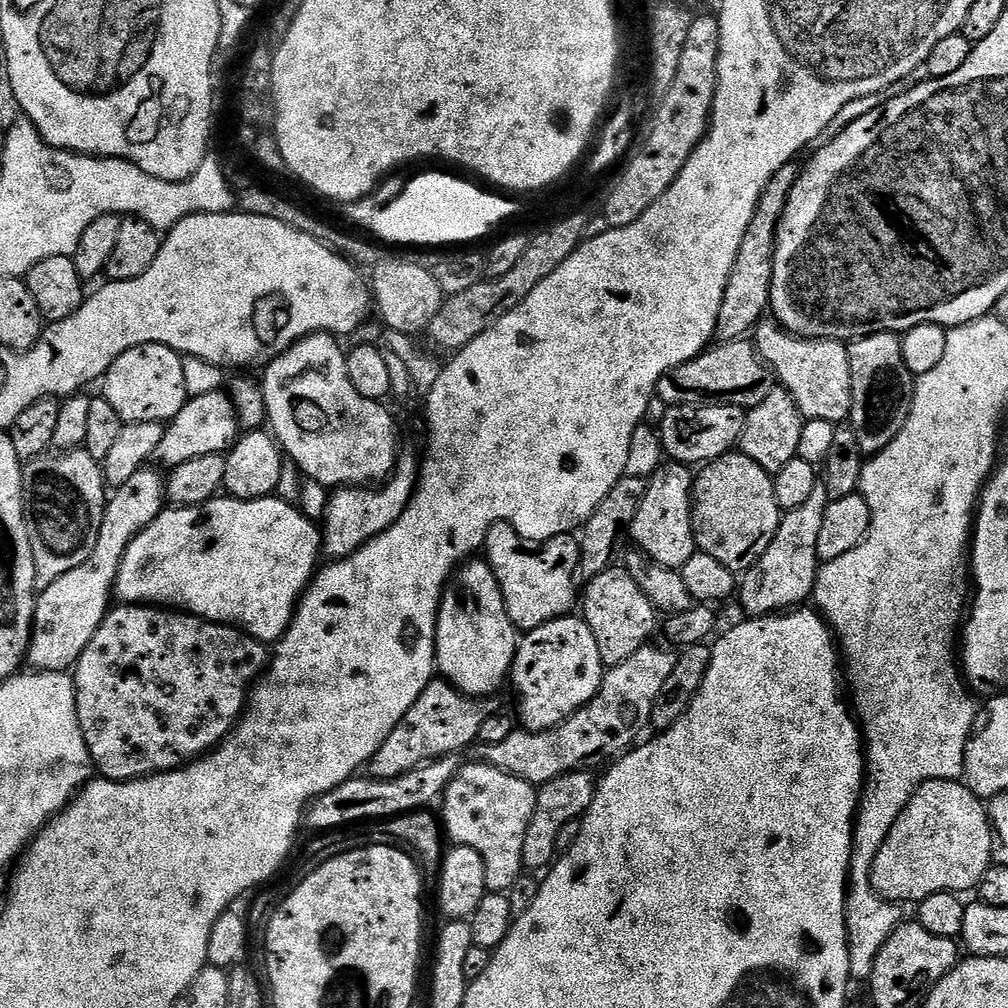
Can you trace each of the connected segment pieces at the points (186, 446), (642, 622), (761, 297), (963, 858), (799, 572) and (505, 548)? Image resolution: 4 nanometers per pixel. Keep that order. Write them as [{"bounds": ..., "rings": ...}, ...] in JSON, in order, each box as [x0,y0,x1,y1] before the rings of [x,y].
[{"bounds":[154,391,237,470],"rings":[[[227,391],[193,396],[185,402],[182,410],[178,410],[176,417],[165,427],[154,460],[161,469],[171,470],[182,466],[182,462],[190,462],[194,458],[206,458],[206,454],[227,453],[237,439],[236,411]]]},{"bounds":[582,566,658,669],"rings":[[[623,566],[607,568],[598,578],[587,581],[585,590],[582,592],[582,618],[590,626],[590,634],[594,634],[594,642],[598,642],[598,654],[602,658],[605,669],[618,666],[634,654],[642,645],[653,639],[652,631],[657,631],[658,613],[656,608],[638,590],[634,578]]]},{"bounds":[715,162,801,341],"rings":[[[796,162],[782,166],[782,170],[778,170],[778,174],[770,178],[770,182],[766,182],[766,190],[762,190],[760,201],[754,210],[754,218],[750,218],[750,226],[746,226],[746,238],[742,238],[742,246],[738,250],[734,270],[730,270],[730,278],[726,282],[722,310],[718,310],[716,323],[715,339],[717,341],[745,339],[756,325],[765,319],[769,311],[776,231],[786,208],[790,190],[794,190],[794,182],[800,176],[800,170],[801,165]]]},{"bounds":[872,780,994,902],"rings":[[[931,780],[926,782],[910,798],[910,802],[898,814],[898,822],[886,834],[886,842],[882,842],[882,850],[878,850],[878,858],[874,858],[872,867],[872,888],[884,900],[901,902],[913,900],[919,902],[930,894],[954,892],[965,894],[977,887],[993,863],[992,841],[994,833],[992,823],[988,821],[988,810],[985,801],[973,794],[968,785],[960,780]]]},{"bounds":[738,482,828,617],"rings":[[[817,482],[810,498],[802,506],[789,508],[780,517],[780,525],[774,534],[774,542],[766,546],[766,554],[754,562],[754,566],[743,573],[738,584],[738,600],[749,617],[783,614],[809,599],[816,585],[816,573],[821,561],[818,558],[818,530],[828,505],[826,486]]]},{"bounds":[483,520,580,633],"rings":[[[499,520],[490,526],[483,551],[498,578],[508,617],[521,633],[532,632],[559,616],[567,616],[575,609],[572,608],[575,604],[577,607],[580,541],[575,535],[555,536],[537,543],[524,540],[505,520]]]}]

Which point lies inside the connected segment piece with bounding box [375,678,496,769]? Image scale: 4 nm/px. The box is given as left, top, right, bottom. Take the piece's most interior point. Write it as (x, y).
(443, 720)

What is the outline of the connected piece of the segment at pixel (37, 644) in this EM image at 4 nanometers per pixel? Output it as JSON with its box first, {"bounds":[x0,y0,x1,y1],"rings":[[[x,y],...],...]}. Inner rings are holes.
{"bounds":[26,466,166,673],"rings":[[[145,466],[122,482],[122,486],[112,488],[102,514],[102,530],[98,530],[98,542],[90,558],[82,562],[82,566],[70,570],[70,574],[62,574],[58,582],[37,595],[26,657],[27,663],[32,663],[31,667],[37,673],[67,673],[75,669],[86,646],[90,646],[94,634],[98,634],[113,603],[118,570],[130,542],[134,542],[134,538],[142,534],[142,530],[146,530],[146,526],[150,526],[150,522],[154,522],[166,507],[165,477],[159,474],[155,467]]]}

